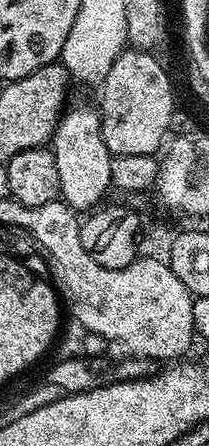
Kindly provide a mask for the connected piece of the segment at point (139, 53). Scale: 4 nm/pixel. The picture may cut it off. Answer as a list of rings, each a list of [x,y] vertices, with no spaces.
[[[129,47],[121,52],[120,57],[110,66],[110,74],[106,74],[98,103],[100,113],[100,126],[103,130],[104,141],[108,151],[113,156],[118,154],[146,154],[151,156],[161,151],[160,141],[164,133],[164,125],[168,124],[169,92],[174,84],[173,78],[168,77],[168,72],[155,60],[153,53],[148,50]]]

